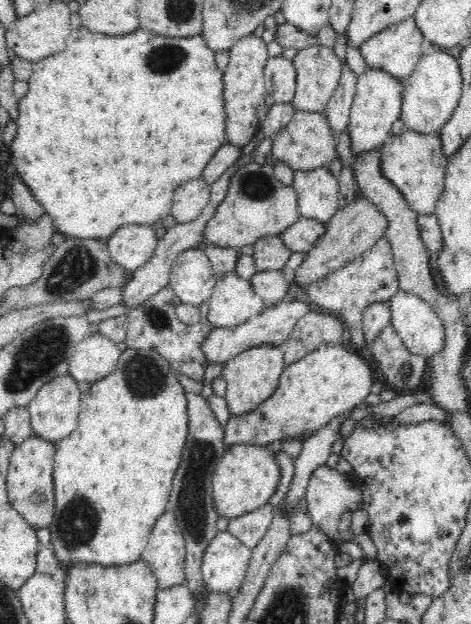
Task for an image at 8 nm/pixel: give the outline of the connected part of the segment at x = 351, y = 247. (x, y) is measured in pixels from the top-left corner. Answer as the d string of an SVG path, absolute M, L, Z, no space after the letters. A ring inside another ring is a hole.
M364 197L348 203L343 209L339 208L325 225L324 233L318 238L316 245L307 251L302 264L295 270L292 281L298 287L306 288L311 282L337 271L338 268L349 264L356 256L369 250L384 236L387 219L369 199Z

